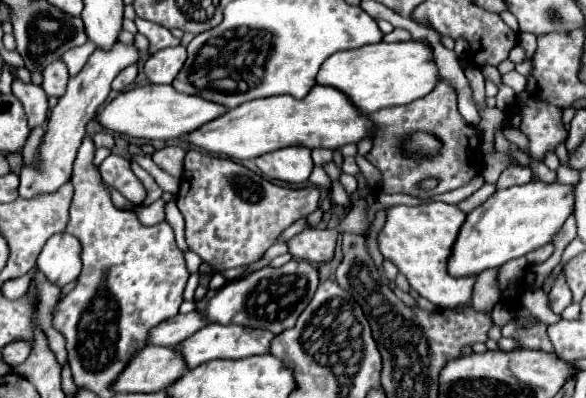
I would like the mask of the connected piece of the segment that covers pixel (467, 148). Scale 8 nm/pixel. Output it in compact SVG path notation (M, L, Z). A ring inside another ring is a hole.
M440 80L440 84L428 96L414 100L412 104L406 104L406 106L382 108L380 112L368 114L368 118L372 118L372 122L378 124L380 132L376 134L374 146L372 146L372 150L368 152L366 158L380 170L380 174L382 174L382 188L380 190L384 194L404 192L404 194L426 198L426 196L456 190L456 188L468 184L474 176L482 174L482 170L484 170L484 160L482 160L484 154L480 150L480 146L482 146L480 132L478 132L478 128L470 126L460 116L458 106L456 106L456 92L444 80ZM416 130L432 132L434 136L438 136L442 140L444 148L442 148L440 156L434 156L430 160L424 160L424 162L416 162L402 152L404 138L408 138ZM426 178L438 180L438 186L430 192L424 192L424 190L418 188L418 184Z

